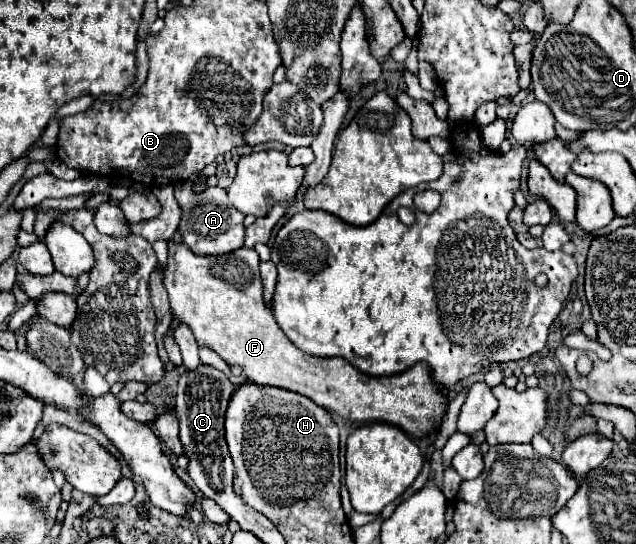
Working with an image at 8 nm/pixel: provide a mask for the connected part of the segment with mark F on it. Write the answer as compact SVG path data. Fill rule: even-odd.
M168 243L168 265L164 267L164 287L170 297L170 307L174 317L178 317L182 323L190 325L194 331L198 345L208 345L214 349L228 365L240 365L246 379L258 385L274 385L282 389L296 391L300 395L306 395L316 405L338 413L344 419L350 421L384 421L392 423L400 429L404 429L408 435L416 439L424 439L430 435L438 435L442 419L448 411L448 395L446 391L434 381L430 375L432 369L428 363L420 361L414 367L398 373L398 375L386 375L386 377L372 377L358 369L354 369L348 361L342 357L314 357L304 351L300 351L296 345L292 345L282 329L278 327L274 319L274 311L264 301L264 289L260 279L260 259L254 249L240 247L238 251L218 255L218 257L200 257L188 251L184 243Z

